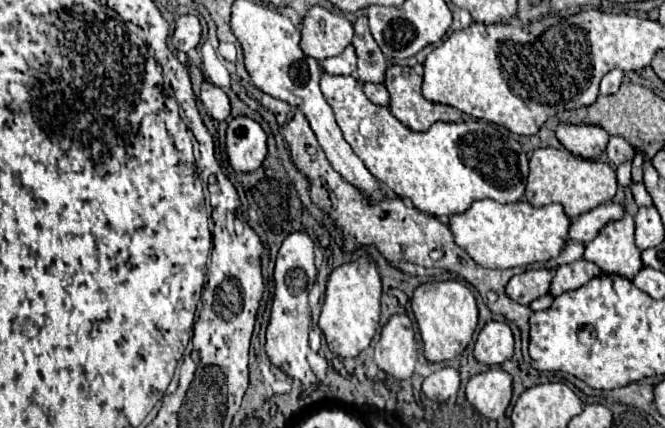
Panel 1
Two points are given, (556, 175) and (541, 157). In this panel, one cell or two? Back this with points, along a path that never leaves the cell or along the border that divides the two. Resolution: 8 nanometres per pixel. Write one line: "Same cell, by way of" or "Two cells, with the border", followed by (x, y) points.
Same cell, by way of (560, 168)

